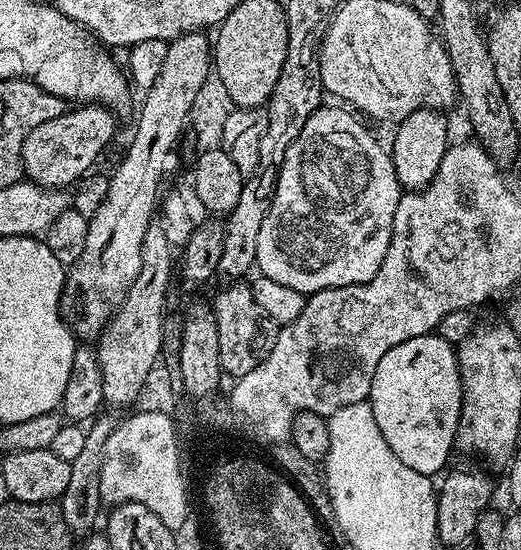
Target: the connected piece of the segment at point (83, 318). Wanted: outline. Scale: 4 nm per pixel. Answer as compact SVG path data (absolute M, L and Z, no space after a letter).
M202 32L182 34L170 43L159 79L150 90L145 91L143 98L146 99L138 114L134 139L122 163L115 168L114 174L109 175L107 195L89 218L84 252L80 252L80 260L69 267L58 308L75 339L83 343L90 344L101 337L102 330L118 311L132 280L136 280L140 272L144 236L152 225L160 202L158 185L162 182L162 173L170 162L170 153L182 129L187 129L197 90L212 74L212 42L206 37Z

